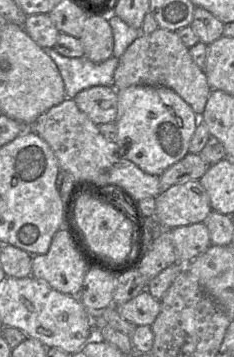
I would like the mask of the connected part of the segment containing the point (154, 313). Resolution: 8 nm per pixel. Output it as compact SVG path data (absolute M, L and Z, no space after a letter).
M143 290L133 299L115 306L119 315L139 326L151 326L160 312L160 300Z

